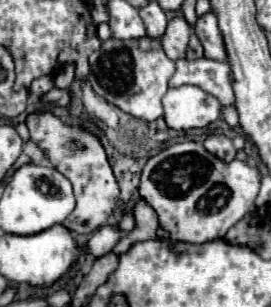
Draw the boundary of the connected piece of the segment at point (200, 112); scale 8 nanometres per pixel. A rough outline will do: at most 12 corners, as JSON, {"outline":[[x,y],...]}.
{"outline":[[196,85],[168,89],[162,105],[176,131],[222,119],[222,103]]}

